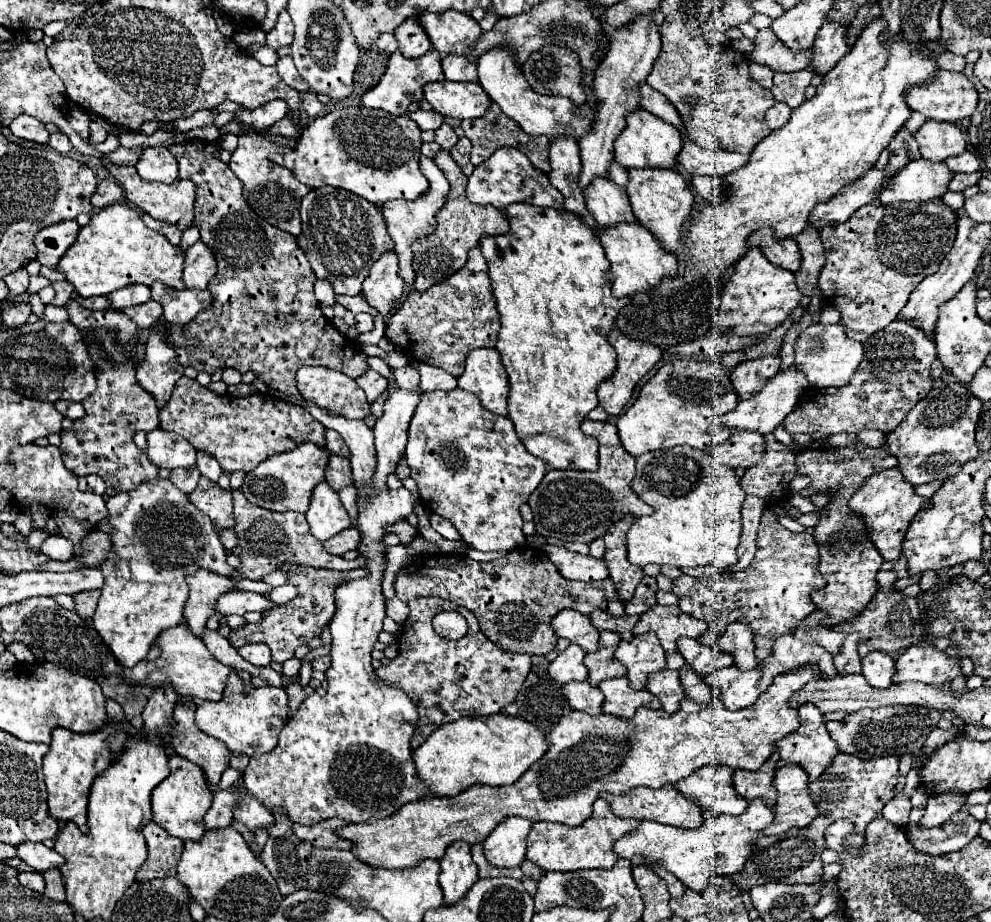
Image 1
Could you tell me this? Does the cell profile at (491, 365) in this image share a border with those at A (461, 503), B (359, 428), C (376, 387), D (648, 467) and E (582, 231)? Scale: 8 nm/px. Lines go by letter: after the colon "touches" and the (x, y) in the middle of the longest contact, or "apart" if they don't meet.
A: touches (480, 402)
B: apart
C: apart
D: apart
E: touches (507, 379)

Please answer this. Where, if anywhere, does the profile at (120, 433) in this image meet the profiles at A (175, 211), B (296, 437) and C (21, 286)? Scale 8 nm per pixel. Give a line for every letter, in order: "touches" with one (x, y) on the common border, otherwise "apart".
A: apart
B: touches (158, 418)
C: apart

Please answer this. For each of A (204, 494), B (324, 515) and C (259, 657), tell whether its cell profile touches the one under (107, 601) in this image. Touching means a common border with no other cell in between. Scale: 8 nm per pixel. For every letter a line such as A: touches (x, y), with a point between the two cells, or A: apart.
A: touches (203, 512)
B: apart
C: apart

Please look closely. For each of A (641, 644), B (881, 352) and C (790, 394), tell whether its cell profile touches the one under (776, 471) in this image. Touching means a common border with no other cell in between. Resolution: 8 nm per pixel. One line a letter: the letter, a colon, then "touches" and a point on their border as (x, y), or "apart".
A: apart
B: touches (786, 429)
C: touches (773, 430)

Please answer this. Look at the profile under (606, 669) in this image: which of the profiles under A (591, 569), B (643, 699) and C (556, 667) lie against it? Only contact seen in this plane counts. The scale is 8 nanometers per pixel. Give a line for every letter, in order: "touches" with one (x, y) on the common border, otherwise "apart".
A: apart
B: touches (611, 678)
C: touches (586, 666)

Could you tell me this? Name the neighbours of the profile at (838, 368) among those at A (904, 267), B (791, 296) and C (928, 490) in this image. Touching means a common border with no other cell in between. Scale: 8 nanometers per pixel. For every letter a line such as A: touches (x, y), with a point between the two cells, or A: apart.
A: touches (849, 333)
B: apart
C: apart

